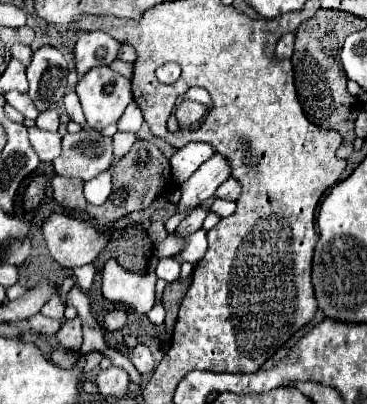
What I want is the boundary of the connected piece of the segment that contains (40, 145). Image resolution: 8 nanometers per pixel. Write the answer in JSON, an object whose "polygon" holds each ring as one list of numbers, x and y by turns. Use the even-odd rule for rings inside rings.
{"polygon":[[29,127,29,141,41,161,53,161,61,153,61,135]]}

